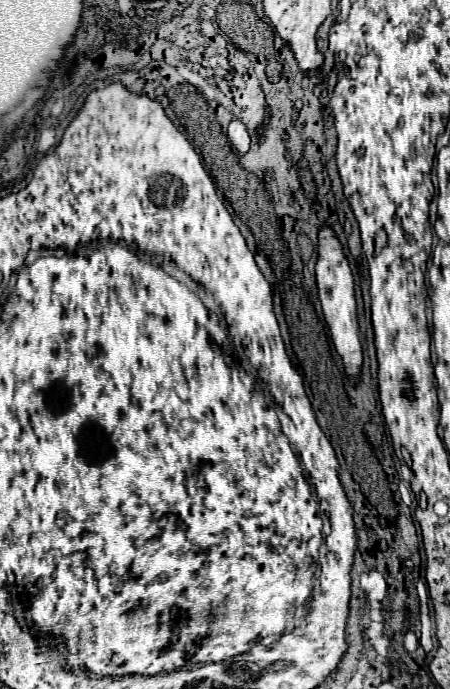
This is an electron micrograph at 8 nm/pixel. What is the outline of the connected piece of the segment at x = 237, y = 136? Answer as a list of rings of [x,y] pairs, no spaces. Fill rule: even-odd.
[[[232,119],[230,125],[228,125],[228,139],[230,139],[230,145],[236,153],[244,155],[248,149],[250,149],[250,137],[248,137],[248,131],[244,127],[242,121],[238,119]]]

